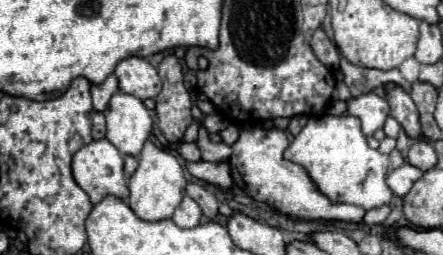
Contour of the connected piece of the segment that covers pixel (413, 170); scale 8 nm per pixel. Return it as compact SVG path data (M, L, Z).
M404 163L402 167L394 169L388 177L386 177L386 185L392 189L394 195L398 197L404 197L412 185L422 177L422 171L410 163Z

